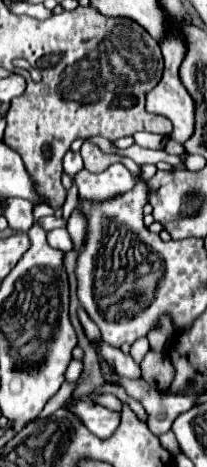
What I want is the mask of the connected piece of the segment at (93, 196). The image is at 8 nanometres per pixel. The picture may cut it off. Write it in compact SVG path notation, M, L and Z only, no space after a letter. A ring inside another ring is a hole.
M111 164L101 174L81 170L81 174L77 174L75 178L75 184L79 188L79 198L93 204L101 204L109 198L129 192L135 186L135 182L137 178L133 178L123 164Z

